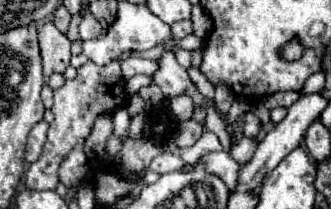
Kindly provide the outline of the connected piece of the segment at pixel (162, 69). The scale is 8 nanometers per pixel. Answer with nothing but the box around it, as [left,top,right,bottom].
[153,50,207,108]

